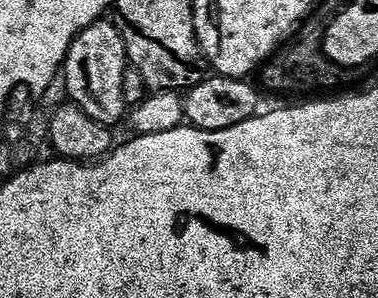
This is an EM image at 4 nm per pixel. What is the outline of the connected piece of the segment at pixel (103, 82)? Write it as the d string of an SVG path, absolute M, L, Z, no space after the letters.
M112 21L93 22L77 35L65 57L63 82L69 93L68 101L83 108L91 120L113 128L116 122L126 117L127 107L123 100L123 76L129 66L125 41Z

